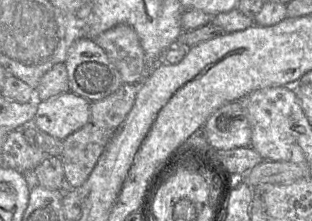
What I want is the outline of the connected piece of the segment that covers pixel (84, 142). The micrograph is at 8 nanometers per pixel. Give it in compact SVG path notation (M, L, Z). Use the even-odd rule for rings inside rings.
M123 84L116 92L104 99L90 102L88 122L62 141L60 160L64 169L65 185L70 189L80 188L87 180L111 137L132 109L137 89L137 84Z

